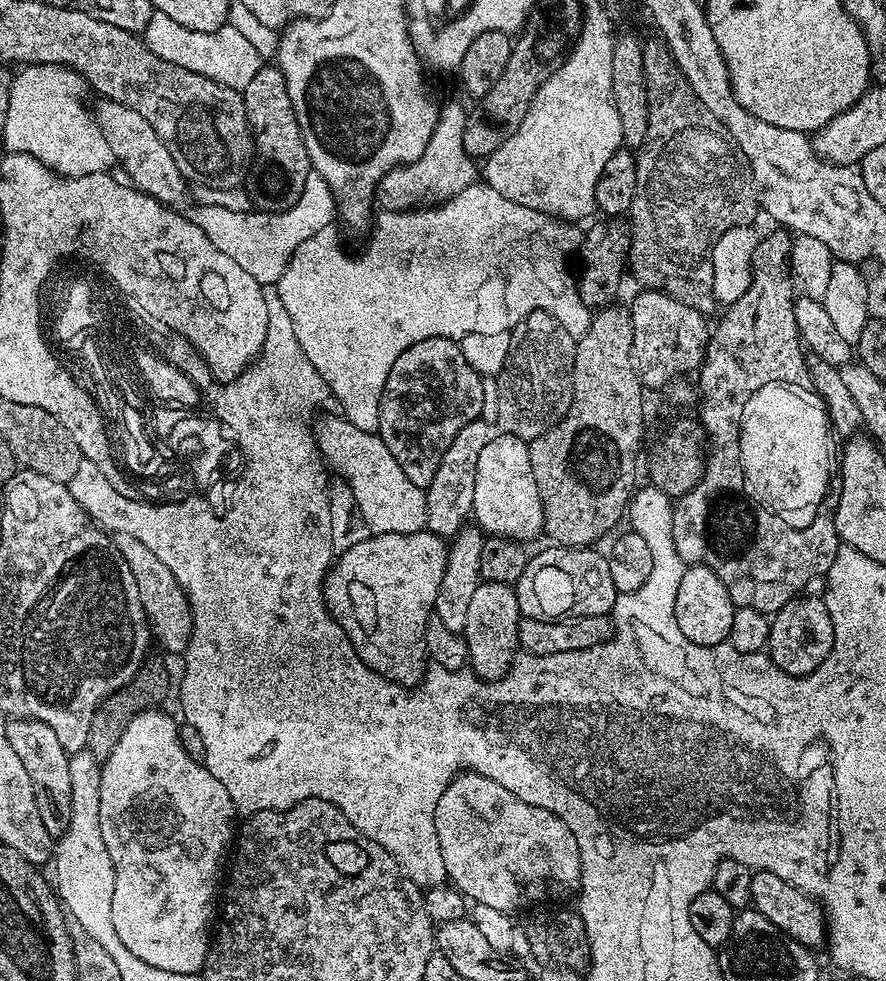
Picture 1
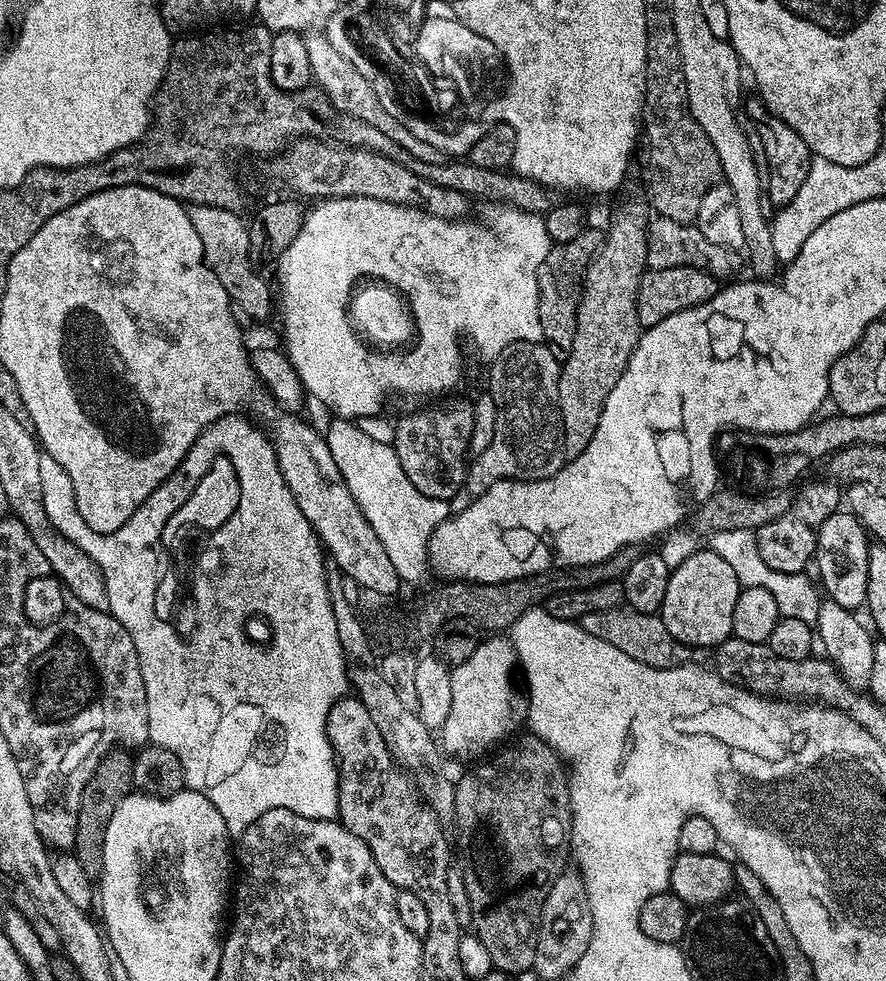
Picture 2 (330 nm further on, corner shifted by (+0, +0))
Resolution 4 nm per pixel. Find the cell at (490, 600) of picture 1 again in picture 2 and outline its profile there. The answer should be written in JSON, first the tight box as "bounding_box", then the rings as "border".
{"bounding_box":[438,634,528,761],"border":[[[492,634],[492,635],[489,635],[487,638],[489,640],[486,640],[486,638],[484,638],[479,641],[477,649],[474,650],[470,658],[466,658],[465,661],[457,663],[455,667],[451,669],[452,681],[450,682],[450,685],[451,685],[450,712],[446,716],[446,720],[444,722],[443,728],[439,729],[438,740],[439,740],[439,743],[442,745],[442,748],[445,748],[445,750],[448,751],[449,754],[452,755],[453,758],[456,760],[472,760],[473,759],[472,761],[475,761],[477,758],[480,758],[480,757],[475,758],[475,756],[480,756],[483,754],[483,752],[490,751],[491,748],[494,747],[495,744],[499,742],[499,740],[506,739],[507,736],[510,735],[511,732],[514,731],[515,728],[519,726],[519,724],[523,725],[525,721],[527,721],[527,718],[528,718],[528,702],[527,702],[525,693],[521,691],[521,689],[519,692],[519,690],[516,689],[515,682],[512,681],[512,675],[514,675],[515,672],[517,675],[517,672],[518,672],[518,661],[516,659],[515,646],[512,645],[511,639],[505,638],[503,635],[500,635],[500,634]]]}

